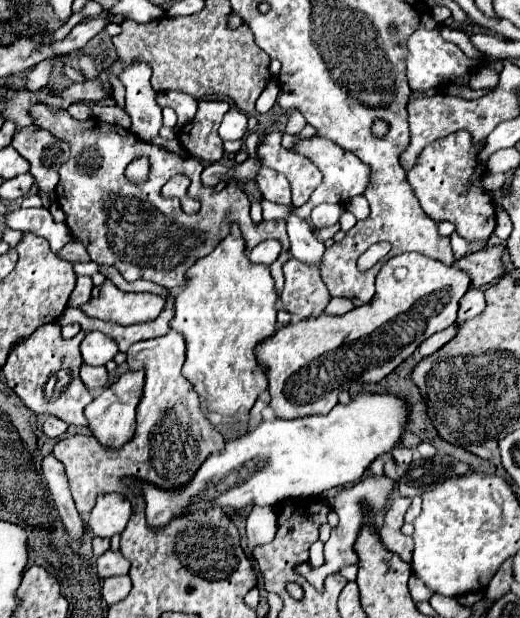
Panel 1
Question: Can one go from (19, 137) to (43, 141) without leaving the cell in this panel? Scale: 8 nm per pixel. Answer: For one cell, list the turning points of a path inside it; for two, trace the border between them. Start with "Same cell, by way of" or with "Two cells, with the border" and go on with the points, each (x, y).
Same cell, by way of (32, 136)

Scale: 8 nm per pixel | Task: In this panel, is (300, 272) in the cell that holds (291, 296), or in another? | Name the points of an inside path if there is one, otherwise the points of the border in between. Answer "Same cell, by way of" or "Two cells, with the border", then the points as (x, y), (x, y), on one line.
Same cell, by way of (307, 290)

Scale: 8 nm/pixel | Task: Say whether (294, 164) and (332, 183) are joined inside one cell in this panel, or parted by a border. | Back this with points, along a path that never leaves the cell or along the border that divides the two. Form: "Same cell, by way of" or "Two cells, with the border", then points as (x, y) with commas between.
Two cells, with the border (291, 148), (296, 153), (308, 157), (320, 169), (323, 175), (322, 183), (316, 187), (310, 200), (300, 208), (294, 209)

